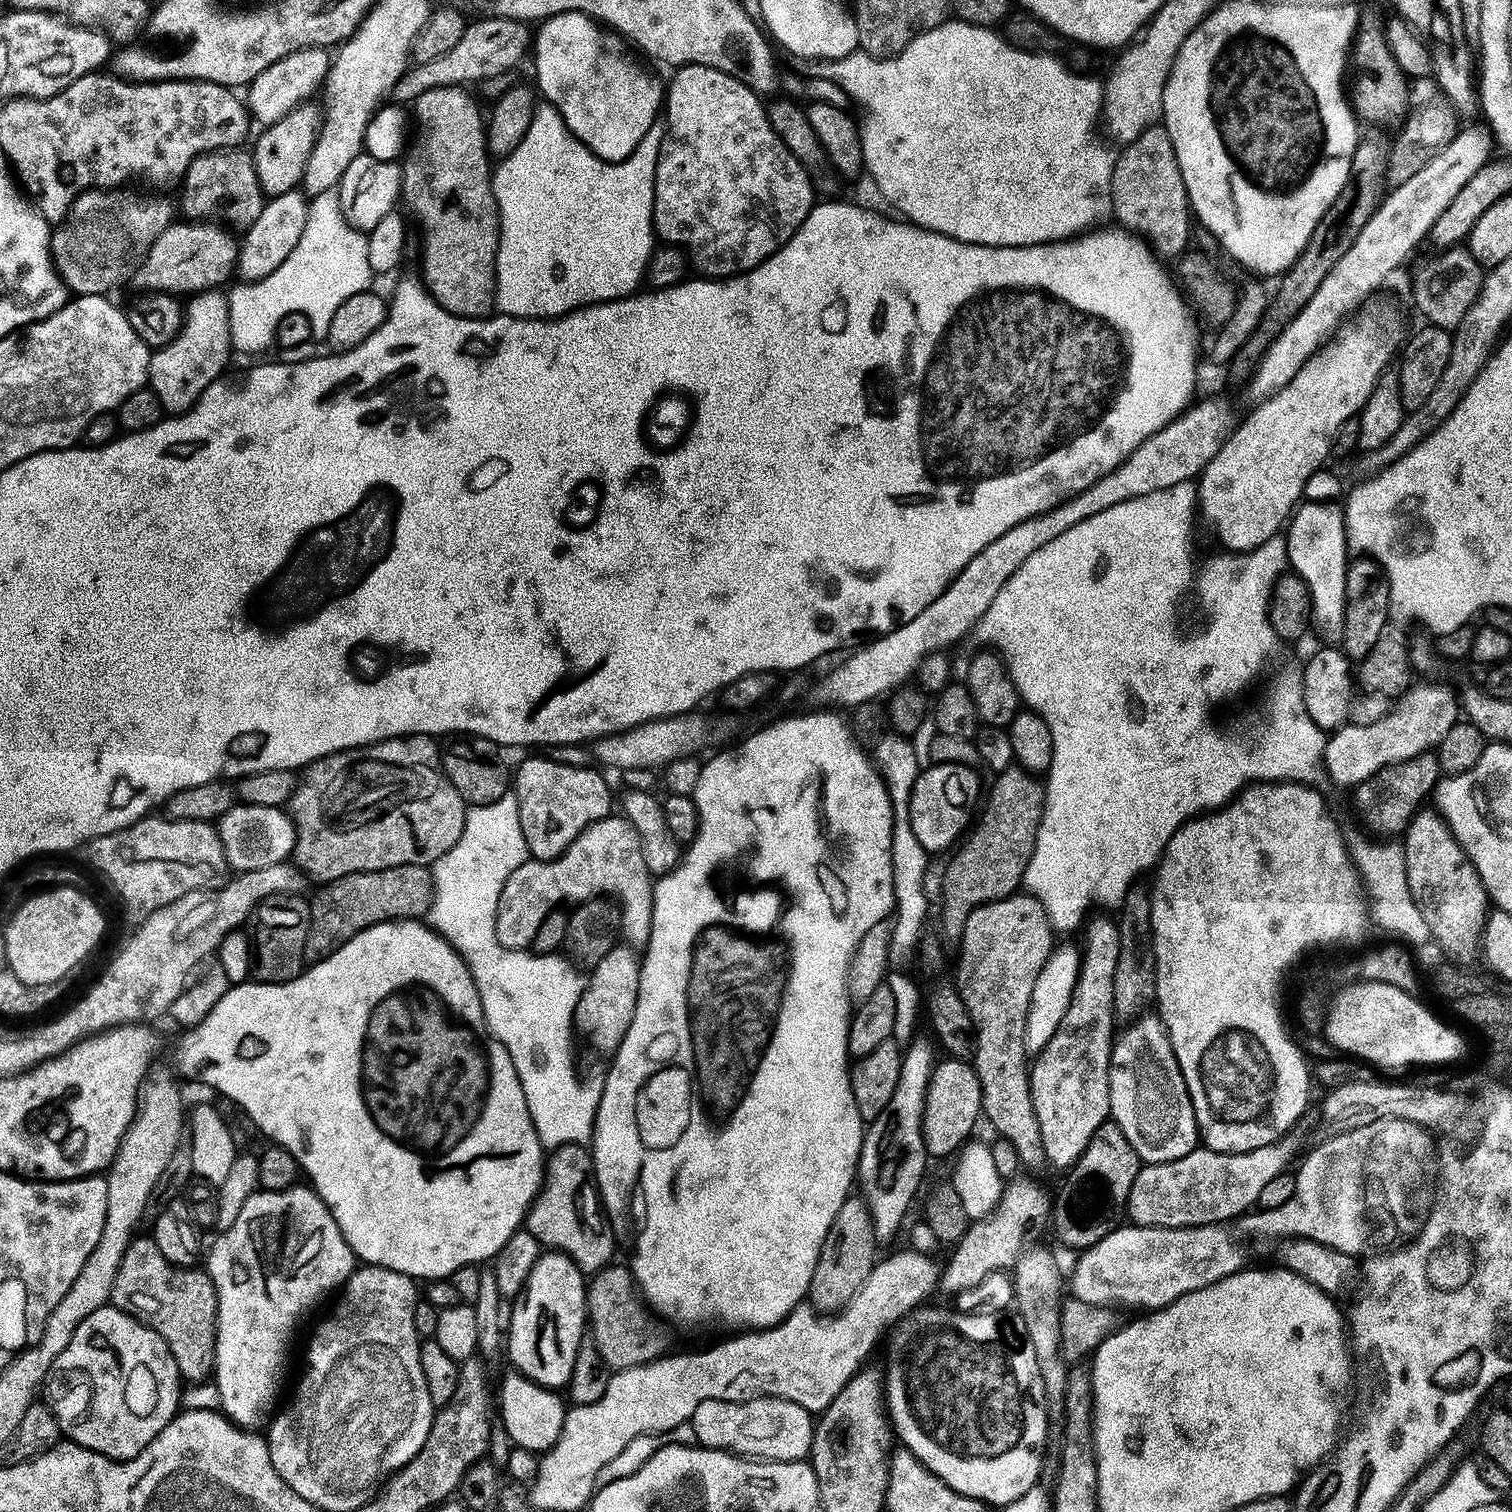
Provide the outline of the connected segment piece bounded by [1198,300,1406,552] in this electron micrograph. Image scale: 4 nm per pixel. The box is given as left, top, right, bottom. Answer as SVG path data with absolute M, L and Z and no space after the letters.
M1380 300L1370 303L1365 303L1355 313L1356 320L1349 319L1337 328L1331 339L1309 357L1288 384L1268 399L1259 401L1256 409L1241 424L1239 421L1233 427L1227 440L1199 475L1199 515L1216 531L1225 549L1251 552L1285 527L1286 521L1301 503L1306 482L1325 467L1324 459L1332 456L1332 441L1338 430L1364 407L1376 389L1378 378L1391 365L1388 363L1392 355L1393 360L1397 355L1406 336L1399 314Z

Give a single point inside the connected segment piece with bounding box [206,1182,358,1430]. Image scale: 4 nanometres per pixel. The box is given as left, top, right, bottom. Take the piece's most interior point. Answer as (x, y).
(284, 1253)

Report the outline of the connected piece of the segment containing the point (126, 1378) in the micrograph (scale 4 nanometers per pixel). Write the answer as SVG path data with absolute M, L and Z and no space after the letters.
M112 1307L94 1310L94 1314L74 1330L70 1346L58 1354L48 1371L46 1403L58 1418L61 1433L71 1443L81 1444L112 1460L129 1460L142 1454L142 1450L146 1450L146 1446L150 1446L150 1442L154 1442L161 1430L178 1415L182 1377L163 1338L123 1307Z

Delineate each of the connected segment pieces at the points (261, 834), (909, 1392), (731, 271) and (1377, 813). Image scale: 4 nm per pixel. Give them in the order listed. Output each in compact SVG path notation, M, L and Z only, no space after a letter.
M237 802L220 817L218 831L229 869L237 873L283 864L291 857L296 845L296 824L283 807L254 806Z
M920 1306L911 1313L912 1333L900 1344L900 1349L888 1360L886 1372L886 1391L884 1402L895 1439L908 1448L926 1465L946 1486L958 1494L975 1500L983 1500L989 1506L1003 1506L1022 1498L1032 1488L1037 1487L1040 1471L1044 1468L1044 1443L1048 1440L1050 1423L1047 1414L1047 1402L1044 1400L1043 1379L1039 1376L1038 1361L1035 1358L1034 1346L1027 1336L1026 1323L1012 1310L981 1311L969 1314L948 1308L926 1308Z
M685 64L677 67L672 76L672 81L666 84L666 123L664 126L664 141L658 154L656 163L656 177L654 178L654 206L652 207L652 227L655 235L665 244L674 244L684 249L691 267L696 268L697 273L708 278L727 278L738 276L742 272L749 272L751 268L757 268L766 258L770 258L784 243L793 236L802 226L802 222L810 214L814 206L814 189L812 179L807 170L799 162L798 158L787 148L786 143L775 133L770 124L768 109L765 101L750 86L743 84L741 80L731 72L714 70L710 66L698 66L697 64Z
M1435 751L1423 752L1409 760L1386 766L1378 770L1370 778L1355 785L1356 808L1360 816L1376 832L1381 832L1381 837L1392 838L1407 829L1408 821L1421 811L1424 799L1433 795L1436 783L1442 778L1440 763Z

